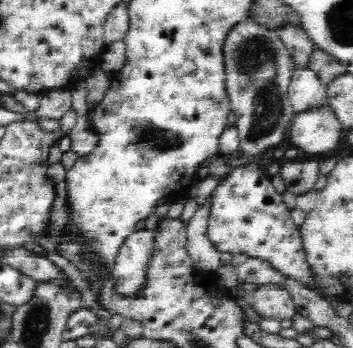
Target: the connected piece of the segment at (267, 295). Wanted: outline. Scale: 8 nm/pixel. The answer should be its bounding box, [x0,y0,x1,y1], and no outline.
[252,282,297,320]

